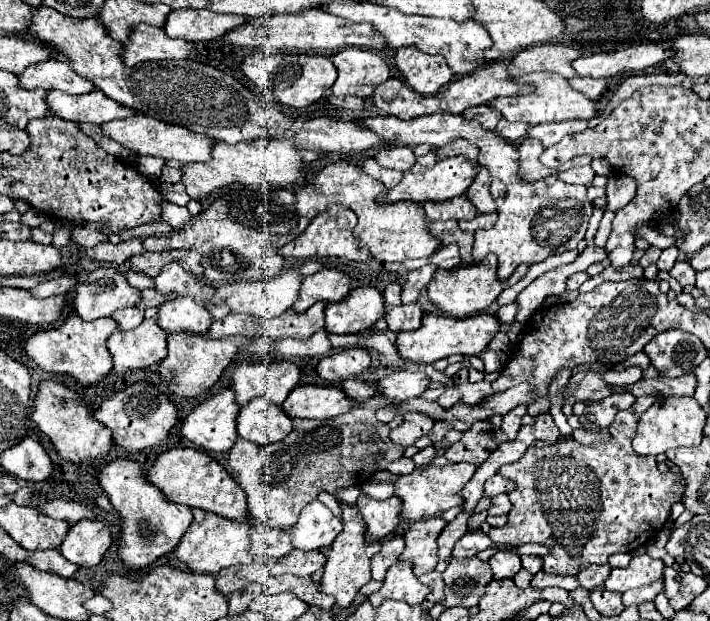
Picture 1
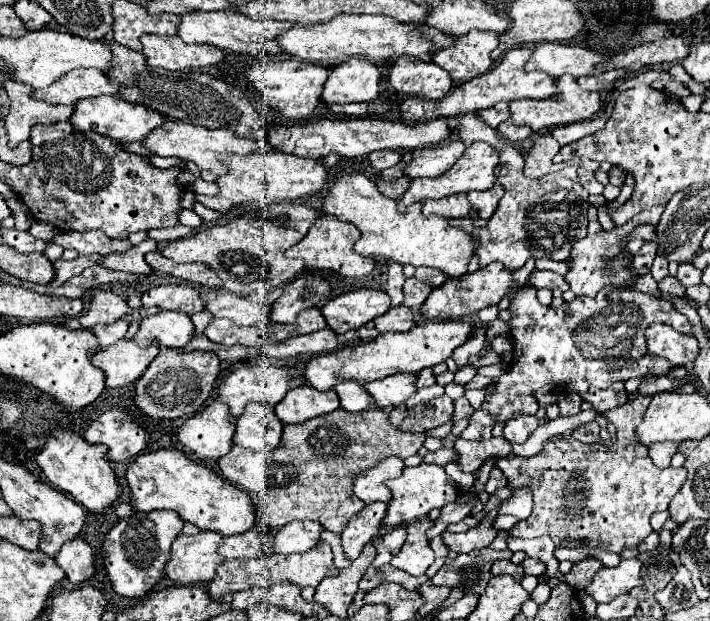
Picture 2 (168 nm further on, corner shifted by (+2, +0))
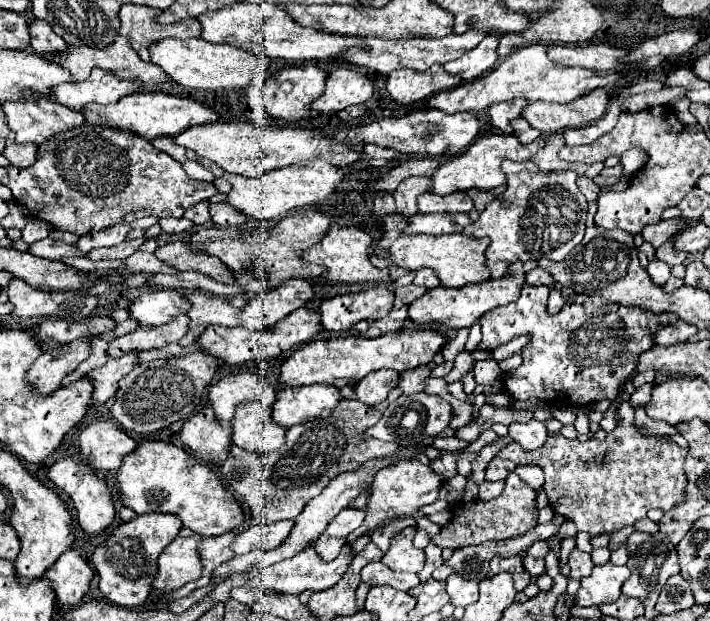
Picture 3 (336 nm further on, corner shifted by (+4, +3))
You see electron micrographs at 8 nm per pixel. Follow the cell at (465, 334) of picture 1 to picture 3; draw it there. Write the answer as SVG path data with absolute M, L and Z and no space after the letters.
M397 330L377 338L335 338L335 340L313 340L303 348L295 350L291 358L281 366L279 380L285 386L303 384L331 384L343 388L345 384L357 384L363 376L373 370L391 368L405 372L423 364L429 364L433 356L445 346L447 336L441 330Z

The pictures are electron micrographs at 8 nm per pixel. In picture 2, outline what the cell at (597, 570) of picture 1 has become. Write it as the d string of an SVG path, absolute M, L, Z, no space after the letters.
M587 559L587 561L581 561L581 563L575 563L571 567L571 571L565 575L565 583L569 587L573 587L575 591L583 591L591 579L595 577L595 573L601 569L601 561L597 559Z

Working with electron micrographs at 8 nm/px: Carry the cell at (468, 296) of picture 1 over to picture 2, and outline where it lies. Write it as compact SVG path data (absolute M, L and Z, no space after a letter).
M531 259L531 261L527 261L517 271L509 271L501 263L491 263L487 267L477 269L475 273L465 275L463 279L447 279L441 287L433 289L431 295L425 299L425 303L421 305L421 315L425 319L443 319L443 321L449 321L451 319L451 321L455 321L455 319L461 319L465 315L477 313L477 311L481 311L485 307L497 305L507 293L511 293L513 289L519 289L519 287L527 285L527 279L529 279L531 271L535 269L533 263L535 261Z

